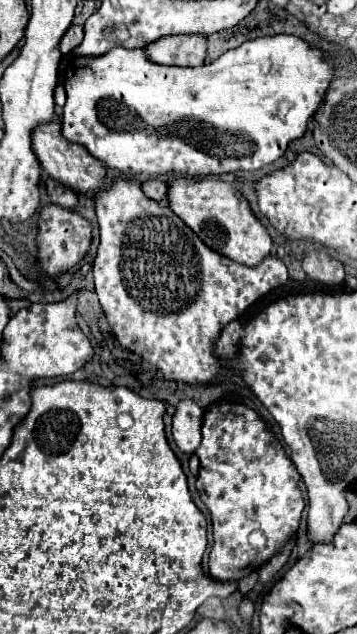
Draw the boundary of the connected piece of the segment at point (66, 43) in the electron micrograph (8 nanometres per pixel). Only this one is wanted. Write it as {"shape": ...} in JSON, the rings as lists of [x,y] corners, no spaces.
{"shape":[[[71,25],[71,27],[67,29],[67,33],[63,35],[63,39],[61,39],[61,43],[59,43],[59,49],[61,49],[63,55],[67,55],[67,53],[71,53],[81,41],[83,41],[83,27],[81,27],[81,25]]]}

